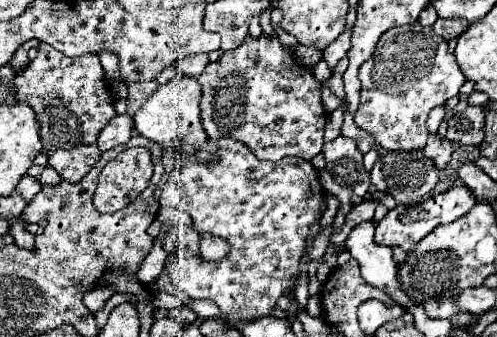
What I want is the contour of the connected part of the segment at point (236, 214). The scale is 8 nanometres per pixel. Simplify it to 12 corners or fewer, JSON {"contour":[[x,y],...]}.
{"contour":[[232,138],[178,154],[160,204],[224,238],[176,250],[172,286],[268,316],[322,214],[316,168]]}

